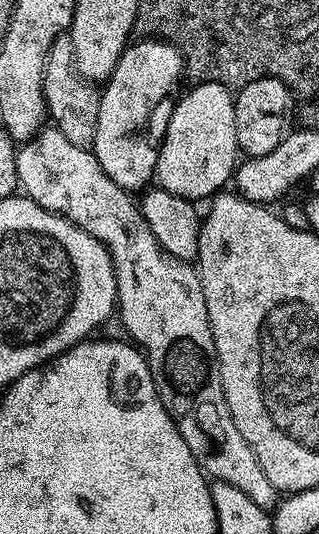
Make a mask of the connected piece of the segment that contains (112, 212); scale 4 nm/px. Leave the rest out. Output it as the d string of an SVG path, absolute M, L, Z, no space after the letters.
M43 128L35 138L21 143L17 152L16 172L21 193L40 204L40 208L51 210L53 214L64 216L72 224L84 228L109 250L118 285L117 313L122 313L122 322L131 334L129 337L139 347L146 346L144 357L150 367L150 377L158 389L158 398L172 420L178 423L180 436L184 436L184 444L188 444L200 468L213 481L232 484L240 488L240 492L246 493L254 503L260 504L260 508L273 511L280 501L280 491L272 488L272 480L268 480L264 472L258 470L256 456L250 454L250 449L242 443L240 432L234 430L232 412L228 412L228 404L224 400L216 344L208 320L208 308L204 304L202 277L198 275L197 269L191 263L172 256L172 252L165 250L160 240L152 236L152 228L148 228L148 220L144 220L135 195L120 188L120 184L116 184L112 176L104 172L93 149L72 144L64 137L64 132Z

